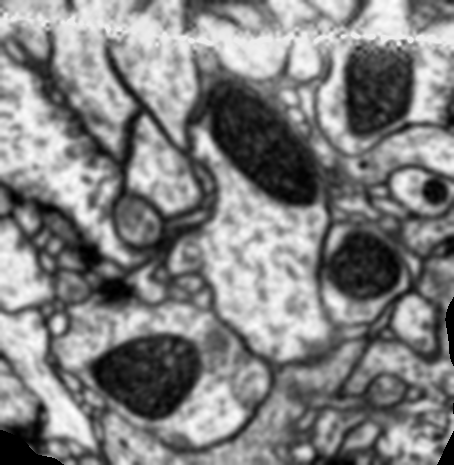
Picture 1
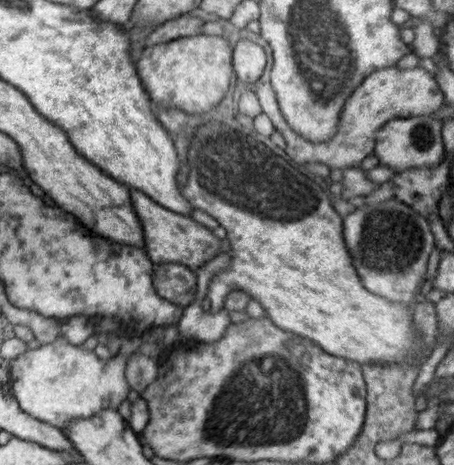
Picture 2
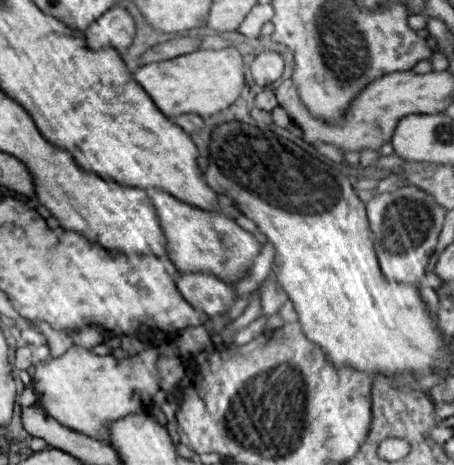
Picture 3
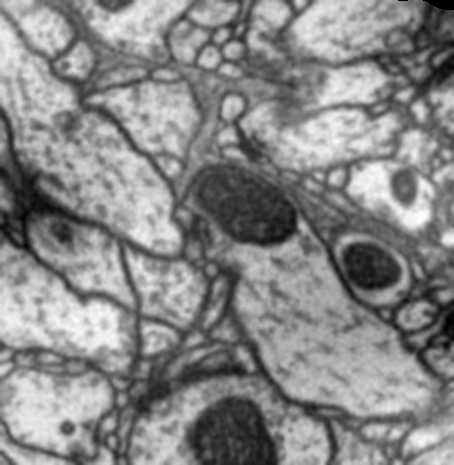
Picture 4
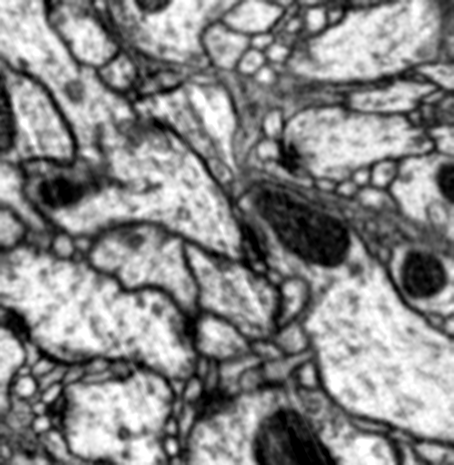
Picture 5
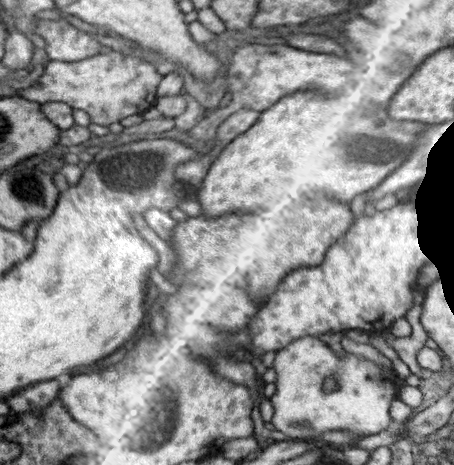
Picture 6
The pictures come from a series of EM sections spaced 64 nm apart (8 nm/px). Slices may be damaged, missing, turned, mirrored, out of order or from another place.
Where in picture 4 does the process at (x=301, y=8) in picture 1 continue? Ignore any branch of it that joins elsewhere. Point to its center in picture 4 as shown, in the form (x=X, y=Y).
(x=185, y=40)

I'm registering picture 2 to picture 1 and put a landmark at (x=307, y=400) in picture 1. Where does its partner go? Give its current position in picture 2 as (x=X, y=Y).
(x=400, y=381)

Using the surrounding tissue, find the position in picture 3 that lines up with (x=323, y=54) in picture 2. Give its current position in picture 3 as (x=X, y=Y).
(x=345, y=54)

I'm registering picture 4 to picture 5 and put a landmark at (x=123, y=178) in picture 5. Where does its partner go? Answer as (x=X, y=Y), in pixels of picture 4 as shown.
(x=53, y=170)

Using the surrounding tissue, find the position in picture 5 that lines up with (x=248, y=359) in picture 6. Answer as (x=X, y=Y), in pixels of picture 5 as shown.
(x=200, y=396)

